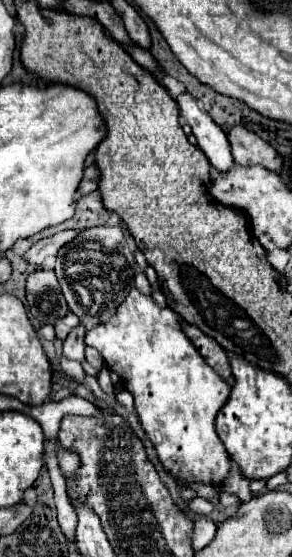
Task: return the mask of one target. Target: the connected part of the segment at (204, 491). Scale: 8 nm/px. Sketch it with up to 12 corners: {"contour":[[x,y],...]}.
{"contour":[[189,483],[201,497],[215,505],[215,511],[221,509],[215,489],[203,483]]}

